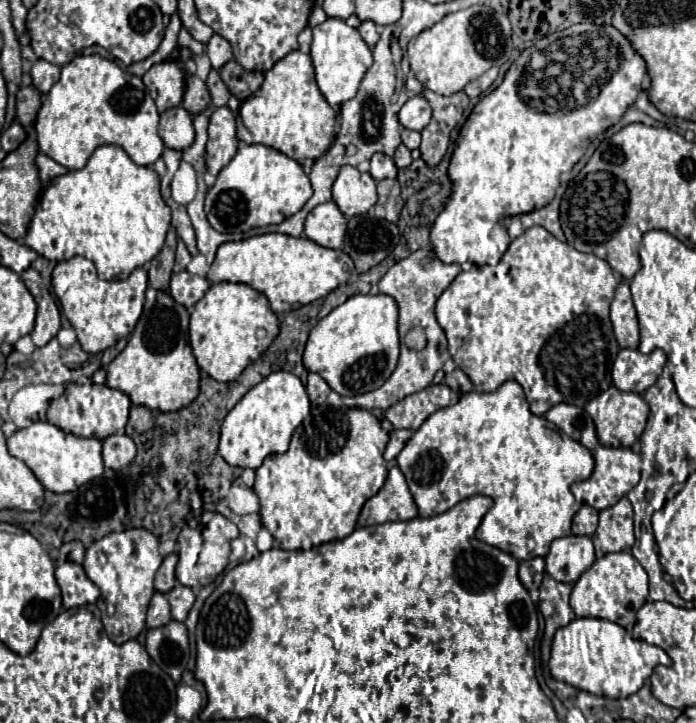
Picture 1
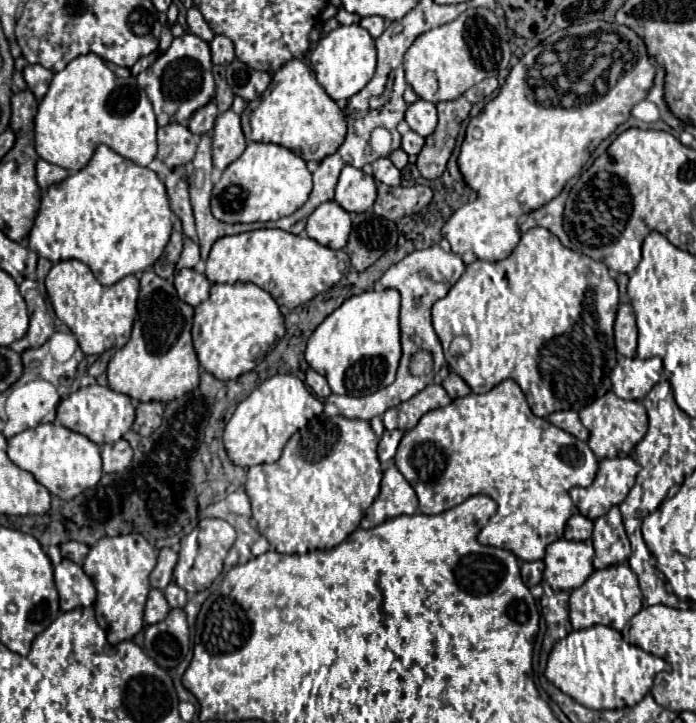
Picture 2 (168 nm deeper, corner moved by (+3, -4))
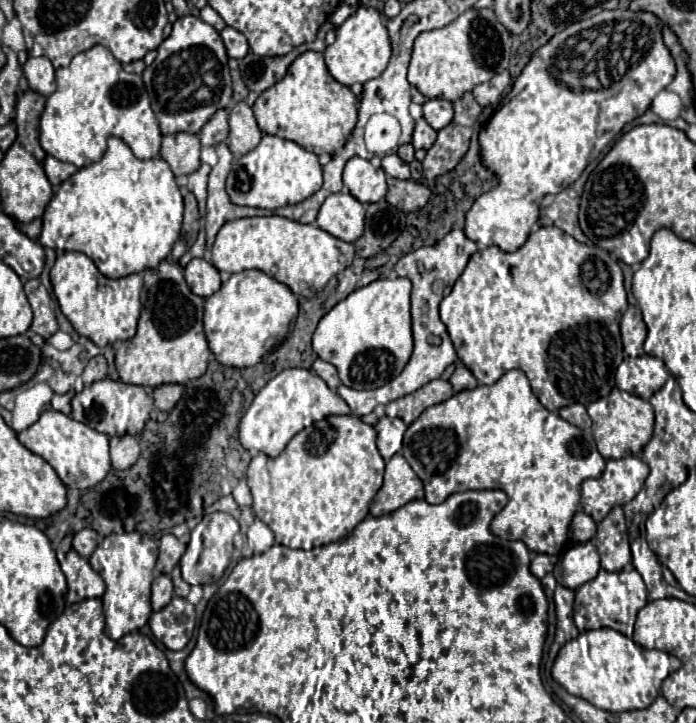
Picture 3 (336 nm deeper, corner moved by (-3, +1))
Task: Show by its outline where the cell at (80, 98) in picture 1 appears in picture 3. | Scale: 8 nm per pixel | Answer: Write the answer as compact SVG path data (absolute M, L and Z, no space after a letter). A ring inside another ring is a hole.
M94 46L94 48L74 56L66 68L56 70L56 86L58 86L56 92L46 100L46 108L44 108L42 120L40 120L40 144L46 150L46 154L82 168L82 166L88 166L102 158L108 136L118 136L132 148L132 152L138 158L148 160L148 158L158 156L160 144L162 144L162 134L160 134L160 126L154 118L154 112L150 108L150 98L144 88L142 76L126 72L106 46Z

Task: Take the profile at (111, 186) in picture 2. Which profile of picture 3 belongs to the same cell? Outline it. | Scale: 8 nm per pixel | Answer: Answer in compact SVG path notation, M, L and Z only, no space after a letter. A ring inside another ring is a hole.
M112 136L108 138L108 150L104 152L102 160L80 168L76 174L72 174L72 178L62 182L60 190L46 206L40 242L58 254L66 250L84 252L94 260L104 276L122 278L134 272L156 268L162 260L166 260L180 236L182 212L184 200L170 166L162 158L138 160L120 138Z

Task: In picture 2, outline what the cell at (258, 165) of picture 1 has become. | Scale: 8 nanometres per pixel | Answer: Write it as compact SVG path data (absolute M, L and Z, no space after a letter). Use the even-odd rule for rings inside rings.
M248 143L244 153L230 163L212 191L212 215L222 223L266 223L298 211L312 191L312 173L304 159L274 143Z

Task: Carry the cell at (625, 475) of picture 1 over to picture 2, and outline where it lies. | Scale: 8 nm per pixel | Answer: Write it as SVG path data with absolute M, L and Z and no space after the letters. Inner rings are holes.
M606 457L598 465L594 483L589 487L572 488L570 497L578 511L594 521L626 499L638 471L640 465L630 457Z

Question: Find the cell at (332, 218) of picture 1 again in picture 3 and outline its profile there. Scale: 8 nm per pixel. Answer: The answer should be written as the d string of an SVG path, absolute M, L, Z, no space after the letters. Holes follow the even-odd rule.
M338 192L324 200L316 224L344 242L354 242L364 234L364 214L362 202L350 192Z

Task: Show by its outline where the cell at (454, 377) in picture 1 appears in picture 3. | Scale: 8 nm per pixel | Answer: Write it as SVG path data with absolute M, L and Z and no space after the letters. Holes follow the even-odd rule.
M456 366L454 374L450 376L450 384L452 384L454 392L466 390L466 388L476 388L476 386L478 386L478 382L476 382L474 374L472 374L466 366Z

